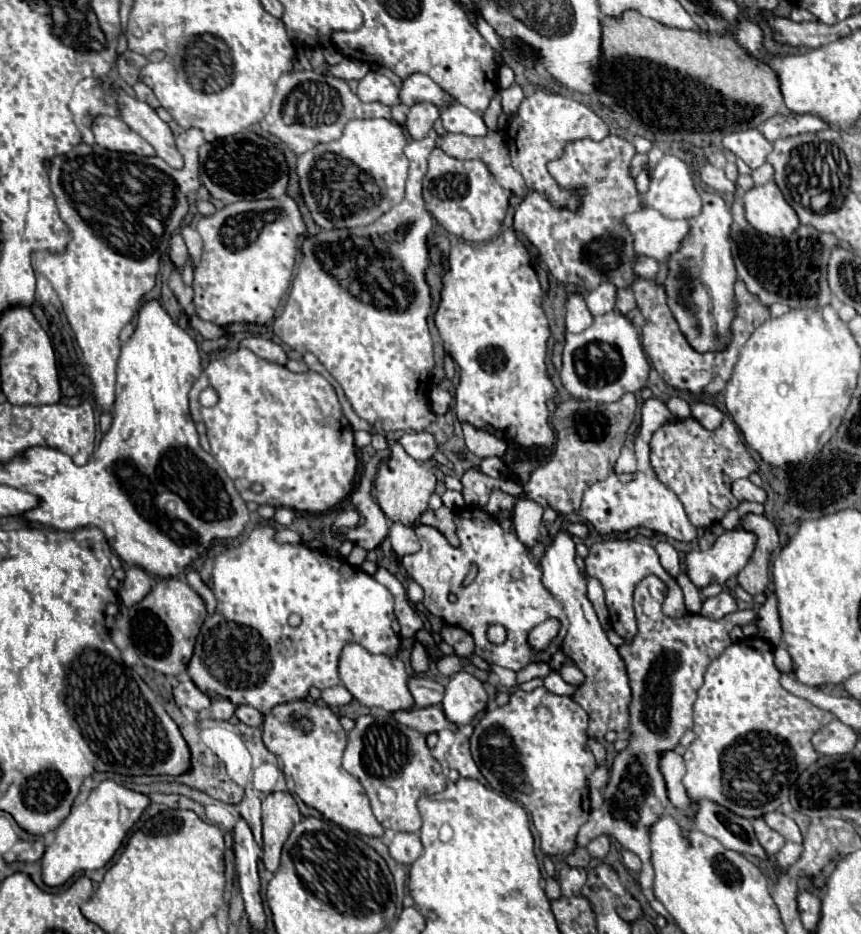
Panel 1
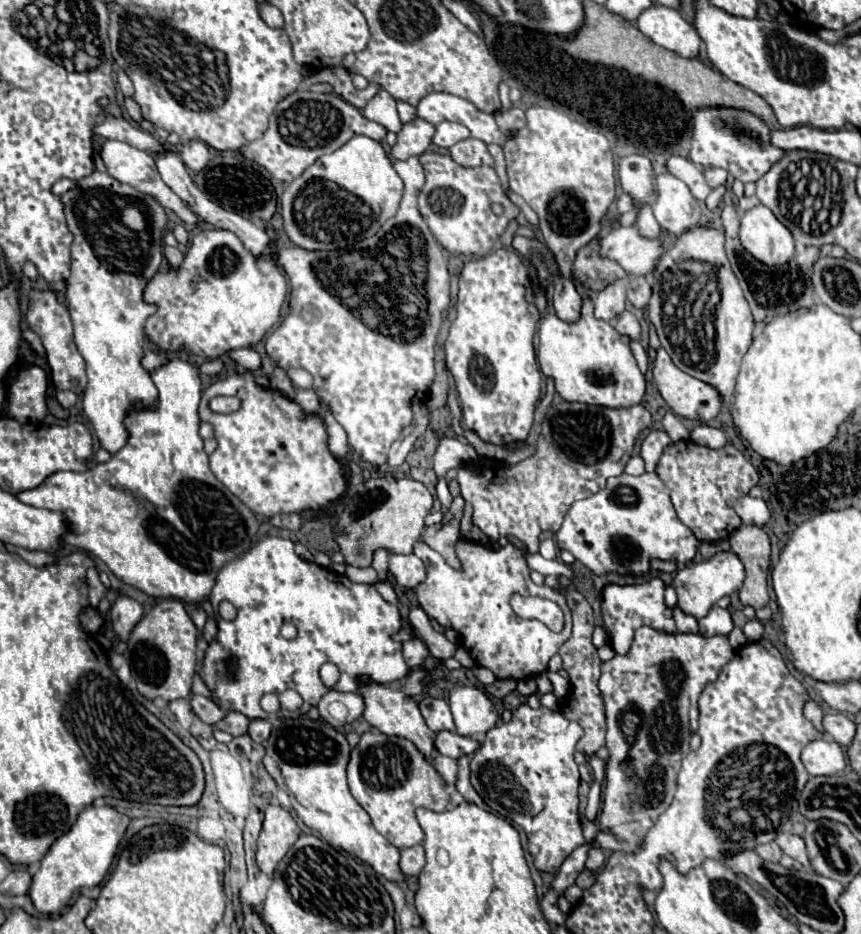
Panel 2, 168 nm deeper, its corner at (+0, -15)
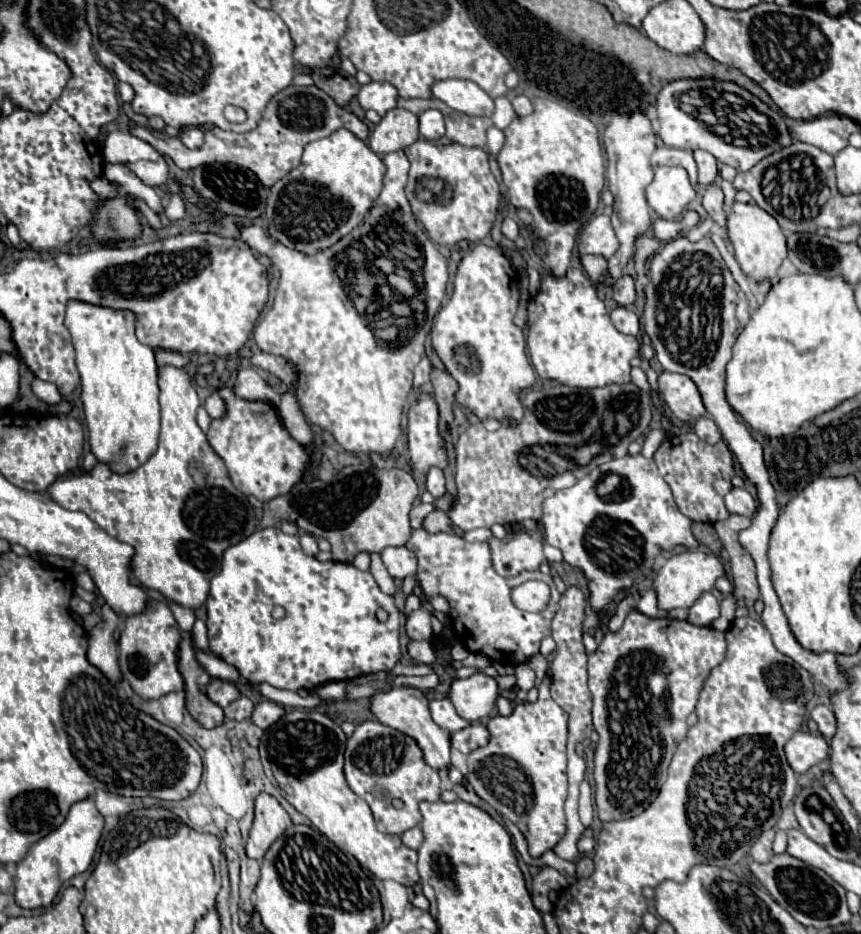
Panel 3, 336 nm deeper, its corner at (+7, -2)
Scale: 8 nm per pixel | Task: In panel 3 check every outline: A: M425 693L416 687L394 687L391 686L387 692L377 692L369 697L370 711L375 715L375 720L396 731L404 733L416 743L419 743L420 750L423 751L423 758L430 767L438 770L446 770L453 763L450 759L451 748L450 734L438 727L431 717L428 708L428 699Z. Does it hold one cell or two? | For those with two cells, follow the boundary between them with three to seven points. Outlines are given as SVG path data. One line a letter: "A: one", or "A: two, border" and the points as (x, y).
A: one

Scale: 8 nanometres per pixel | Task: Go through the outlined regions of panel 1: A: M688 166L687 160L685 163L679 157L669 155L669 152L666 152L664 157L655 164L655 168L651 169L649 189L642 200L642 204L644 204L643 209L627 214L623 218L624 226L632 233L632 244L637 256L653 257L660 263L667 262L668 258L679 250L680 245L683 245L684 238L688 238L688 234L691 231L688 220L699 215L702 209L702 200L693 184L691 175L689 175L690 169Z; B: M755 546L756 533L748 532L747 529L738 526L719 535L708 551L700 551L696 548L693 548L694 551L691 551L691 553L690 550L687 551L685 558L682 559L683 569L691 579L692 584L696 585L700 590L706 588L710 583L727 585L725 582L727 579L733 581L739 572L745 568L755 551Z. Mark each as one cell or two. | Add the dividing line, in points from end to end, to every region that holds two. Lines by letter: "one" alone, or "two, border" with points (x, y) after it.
A: two, border (644, 206), (651, 206), (671, 219), (687, 220)
B: one

